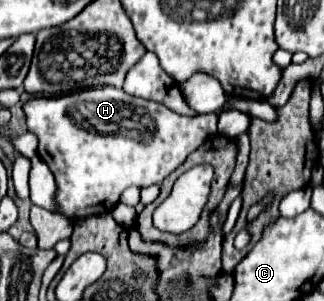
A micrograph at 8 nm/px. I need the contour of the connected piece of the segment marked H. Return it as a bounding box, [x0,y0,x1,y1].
[25,86,217,218]

